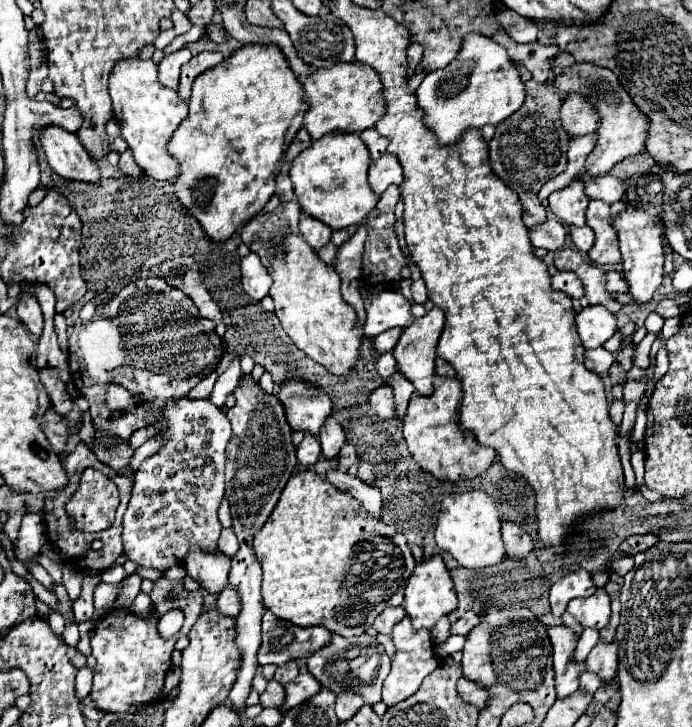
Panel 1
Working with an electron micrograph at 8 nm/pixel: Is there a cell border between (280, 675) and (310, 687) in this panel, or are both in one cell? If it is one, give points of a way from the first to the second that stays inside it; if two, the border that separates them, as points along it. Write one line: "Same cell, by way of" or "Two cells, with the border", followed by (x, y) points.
Two cells, with the border (283, 685), (287, 685), (289, 682), (295, 681), (295, 678), (297, 678), (297, 676), (300, 674)

